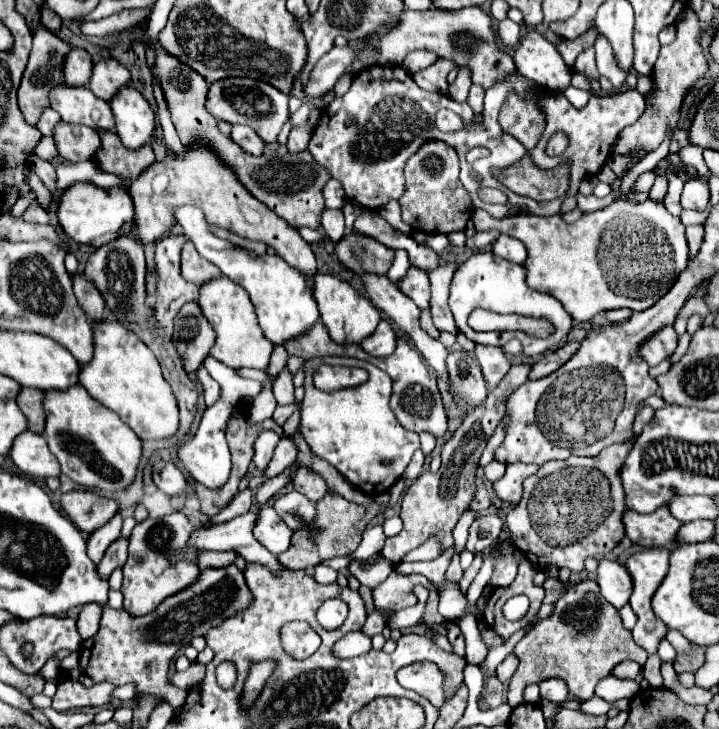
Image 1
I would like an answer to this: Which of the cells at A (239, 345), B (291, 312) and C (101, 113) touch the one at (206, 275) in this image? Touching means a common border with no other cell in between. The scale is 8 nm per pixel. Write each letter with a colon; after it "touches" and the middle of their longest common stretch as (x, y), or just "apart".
A: touches (210, 281)
B: touches (204, 257)
C: apart

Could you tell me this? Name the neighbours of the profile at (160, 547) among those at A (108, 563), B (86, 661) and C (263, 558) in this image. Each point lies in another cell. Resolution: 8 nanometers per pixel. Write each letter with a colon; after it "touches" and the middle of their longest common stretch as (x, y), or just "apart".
A: touches (127, 554)
B: touches (162, 601)
C: touches (190, 537)

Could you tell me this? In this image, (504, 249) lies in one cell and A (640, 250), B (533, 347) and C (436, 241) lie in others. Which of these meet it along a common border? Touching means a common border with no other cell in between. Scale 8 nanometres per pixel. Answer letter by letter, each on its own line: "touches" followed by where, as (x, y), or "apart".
A: touches (519, 241)
B: touches (506, 259)
C: apart

